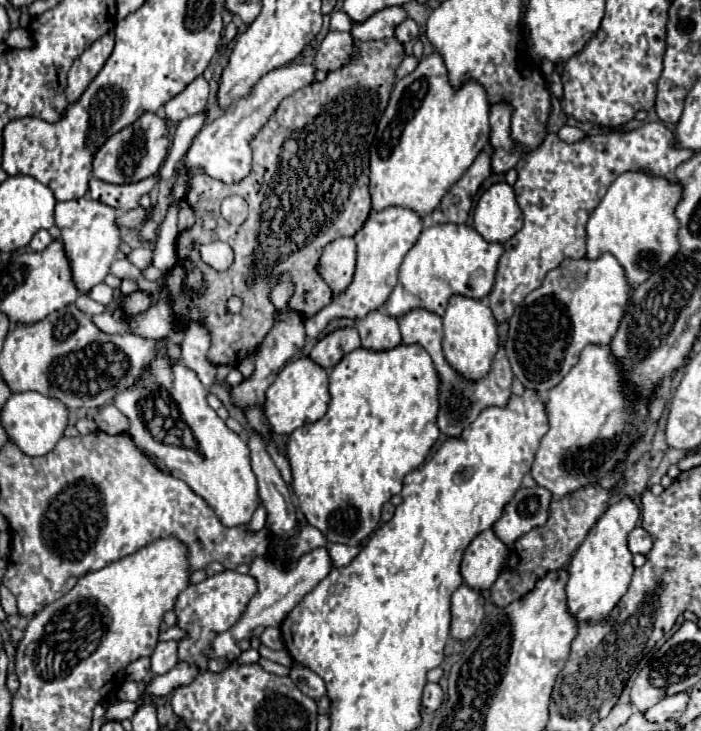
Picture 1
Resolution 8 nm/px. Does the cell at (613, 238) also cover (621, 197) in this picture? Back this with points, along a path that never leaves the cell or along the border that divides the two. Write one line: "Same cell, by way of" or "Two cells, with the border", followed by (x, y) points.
Same cell, by way of (615, 217)

